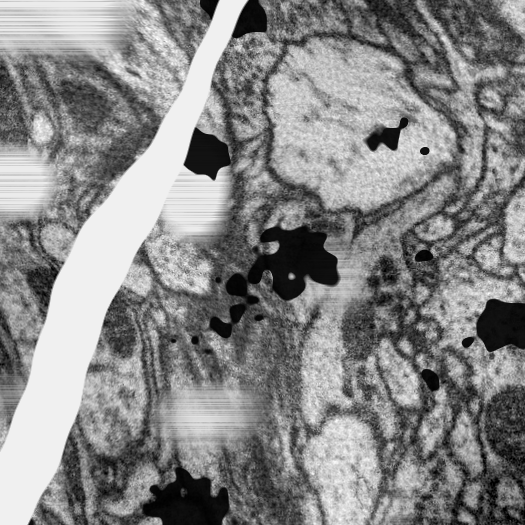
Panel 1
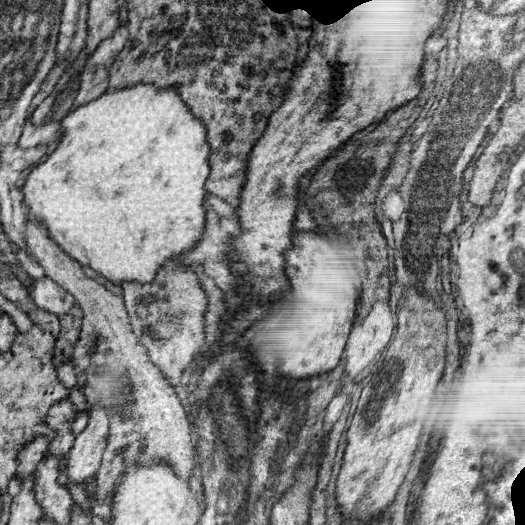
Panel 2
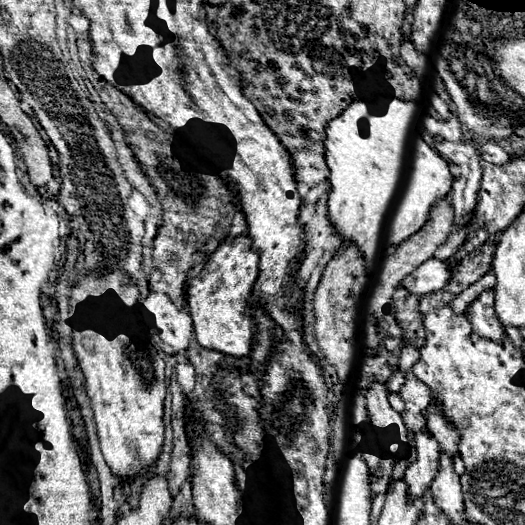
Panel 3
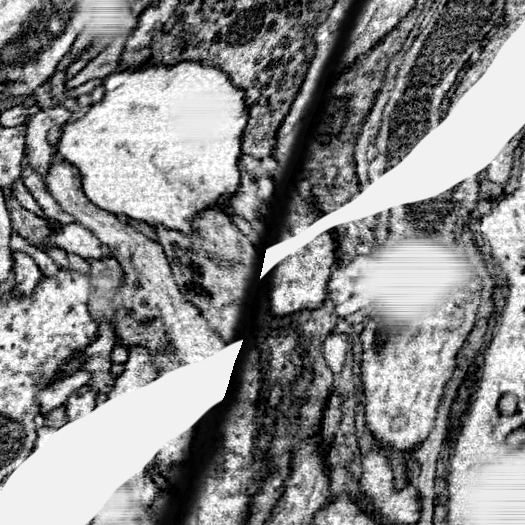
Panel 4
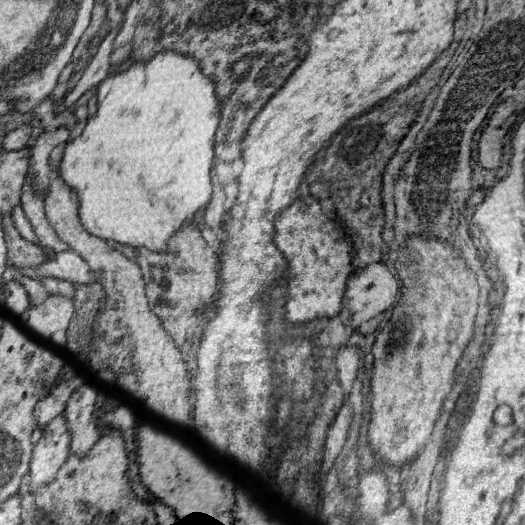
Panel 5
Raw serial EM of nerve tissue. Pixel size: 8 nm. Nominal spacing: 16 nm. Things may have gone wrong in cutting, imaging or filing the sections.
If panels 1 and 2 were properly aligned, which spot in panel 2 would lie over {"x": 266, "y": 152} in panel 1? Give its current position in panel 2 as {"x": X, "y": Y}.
{"x": 209, "y": 217}

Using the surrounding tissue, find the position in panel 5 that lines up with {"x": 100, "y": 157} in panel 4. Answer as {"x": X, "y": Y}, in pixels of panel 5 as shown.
{"x": 95, "y": 178}

